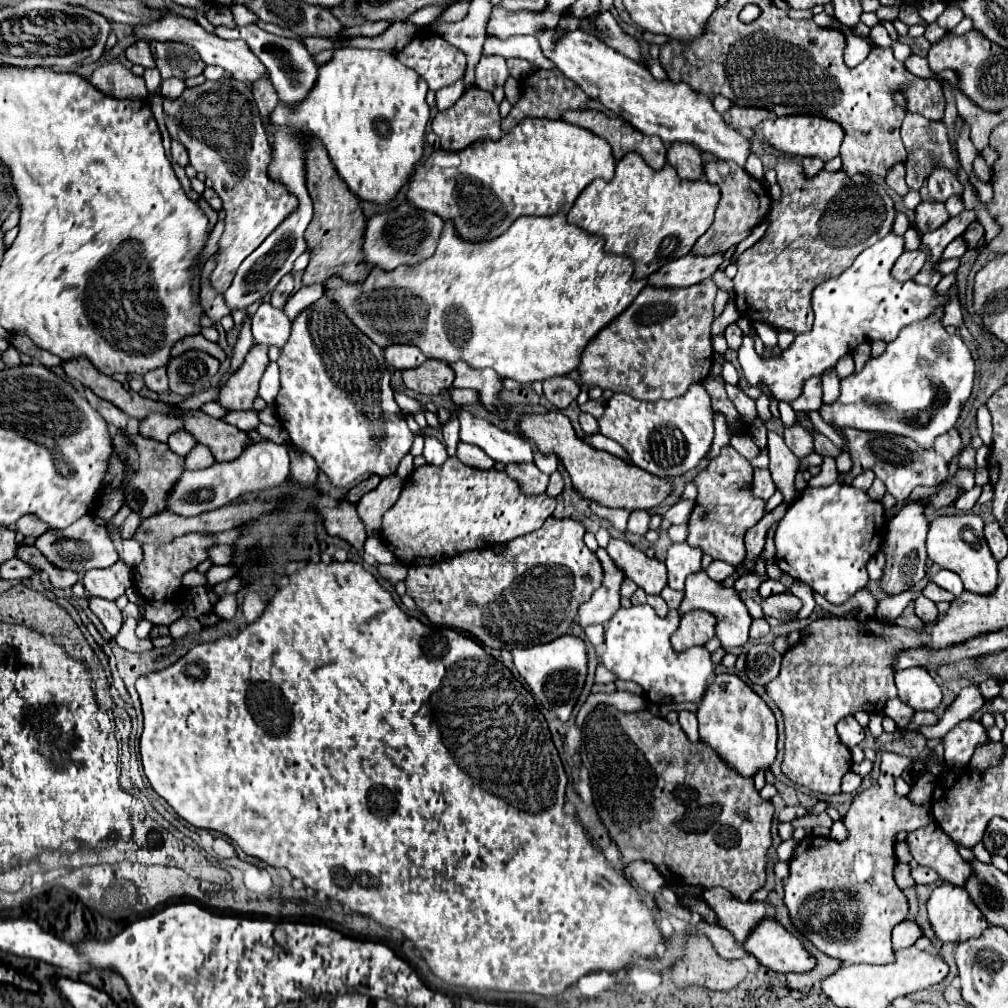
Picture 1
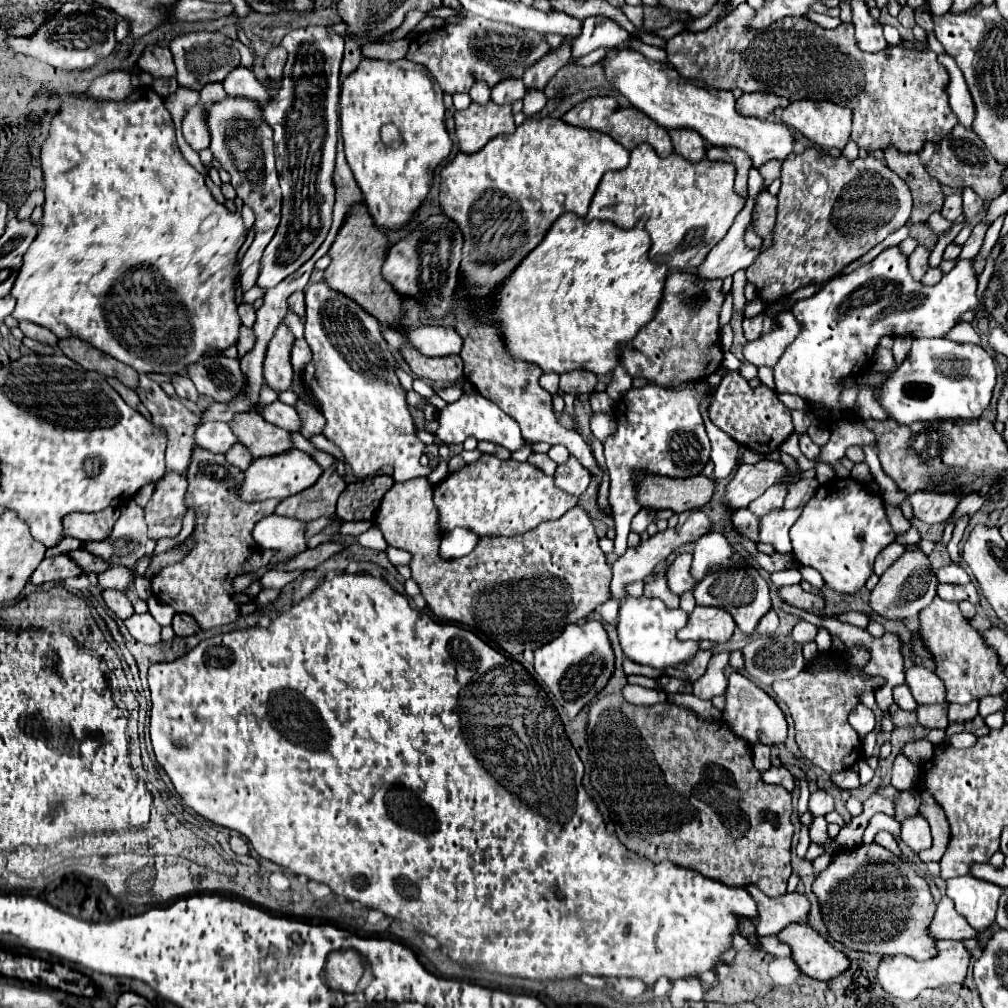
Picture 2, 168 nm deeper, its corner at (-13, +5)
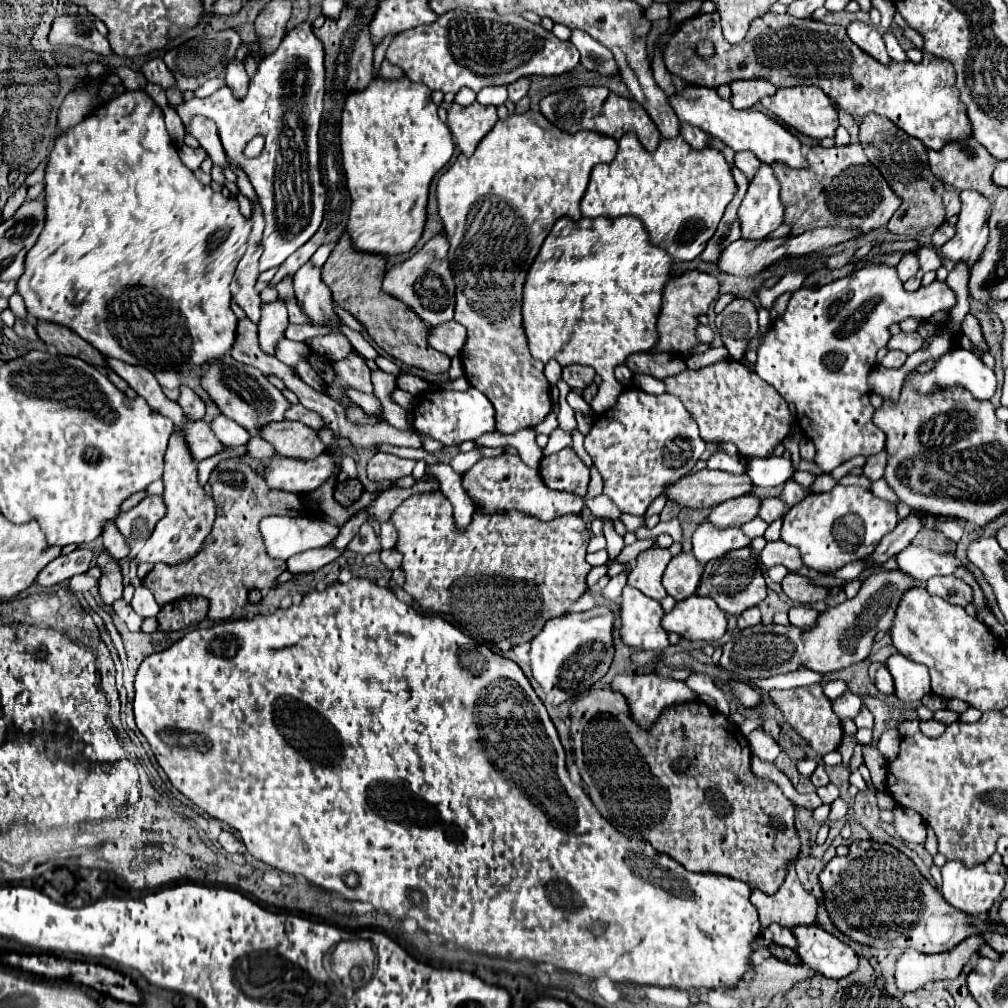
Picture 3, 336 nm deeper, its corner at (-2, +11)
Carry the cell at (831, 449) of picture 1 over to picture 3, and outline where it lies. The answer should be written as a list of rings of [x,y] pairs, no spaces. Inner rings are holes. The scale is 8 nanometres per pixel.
[[[879,453],[879,455],[873,455],[873,457],[867,457],[867,465],[863,469],[863,473],[875,481],[875,479],[881,479],[883,473],[885,473],[885,465],[887,465],[887,453]]]

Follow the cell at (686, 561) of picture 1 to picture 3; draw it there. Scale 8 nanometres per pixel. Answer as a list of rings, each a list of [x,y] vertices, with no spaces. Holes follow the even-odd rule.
[[[707,519],[693,533],[693,553],[699,563],[707,563],[733,549],[749,547],[751,537],[747,537],[741,527],[715,527]]]

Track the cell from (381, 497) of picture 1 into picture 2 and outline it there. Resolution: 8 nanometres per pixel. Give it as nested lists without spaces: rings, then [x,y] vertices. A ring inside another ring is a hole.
[[[414,477],[404,483],[394,483],[380,501],[374,515],[374,525],[382,531],[384,539],[392,547],[400,547],[412,553],[410,569],[412,579],[418,583],[426,603],[440,621],[460,623],[470,631],[478,633],[484,641],[492,641],[498,649],[508,655],[518,655],[526,649],[538,649],[548,641],[556,639],[566,625],[584,621],[598,605],[610,599],[610,563],[598,547],[598,535],[586,511],[572,507],[566,515],[556,521],[540,523],[536,529],[518,537],[486,537],[480,539],[472,553],[458,559],[440,559],[439,543],[442,538],[436,527],[438,515],[432,503],[432,485],[426,477]]]

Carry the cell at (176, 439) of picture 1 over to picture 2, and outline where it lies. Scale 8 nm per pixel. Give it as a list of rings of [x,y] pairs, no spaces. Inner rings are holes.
[[[210,421],[210,423],[202,423],[198,427],[198,431],[194,431],[194,441],[202,447],[202,449],[208,449],[208,451],[214,451],[214,453],[224,453],[228,451],[234,443],[238,443],[236,435],[230,431],[228,423],[216,423],[216,421]]]

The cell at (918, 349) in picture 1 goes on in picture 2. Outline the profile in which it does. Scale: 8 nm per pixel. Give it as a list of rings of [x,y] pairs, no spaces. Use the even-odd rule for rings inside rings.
[[[946,337],[914,339],[906,359],[876,387],[878,403],[890,419],[902,425],[916,421],[978,419],[992,399],[996,365],[980,345],[956,343]]]

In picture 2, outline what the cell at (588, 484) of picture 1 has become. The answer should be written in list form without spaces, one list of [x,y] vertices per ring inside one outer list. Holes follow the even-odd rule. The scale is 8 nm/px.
[[[646,475],[638,483],[638,503],[642,507],[660,511],[672,509],[674,513],[696,509],[710,501],[714,491],[714,481],[704,475],[694,475],[690,479],[666,479],[664,475]]]

